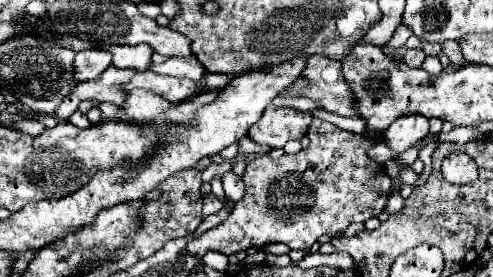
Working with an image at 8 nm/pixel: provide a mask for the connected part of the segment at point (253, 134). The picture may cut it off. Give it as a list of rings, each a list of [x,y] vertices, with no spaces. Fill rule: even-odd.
[[[268,105],[258,125],[254,125],[254,129],[248,129],[248,137],[272,149],[284,147],[292,139],[302,139],[306,135],[310,121],[312,121],[310,113]]]

